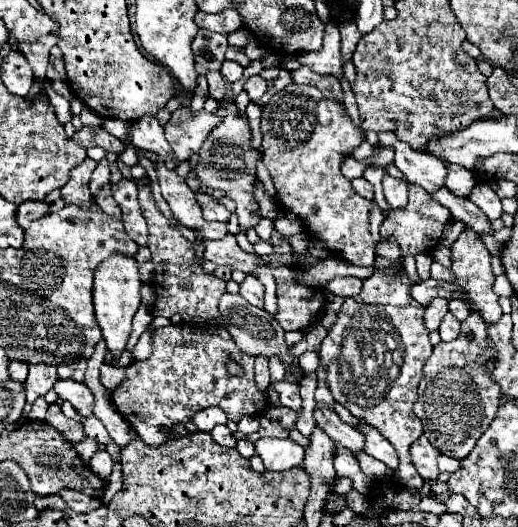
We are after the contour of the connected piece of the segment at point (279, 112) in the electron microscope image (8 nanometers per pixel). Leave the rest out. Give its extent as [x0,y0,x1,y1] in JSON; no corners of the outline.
[262,84,374,266]

